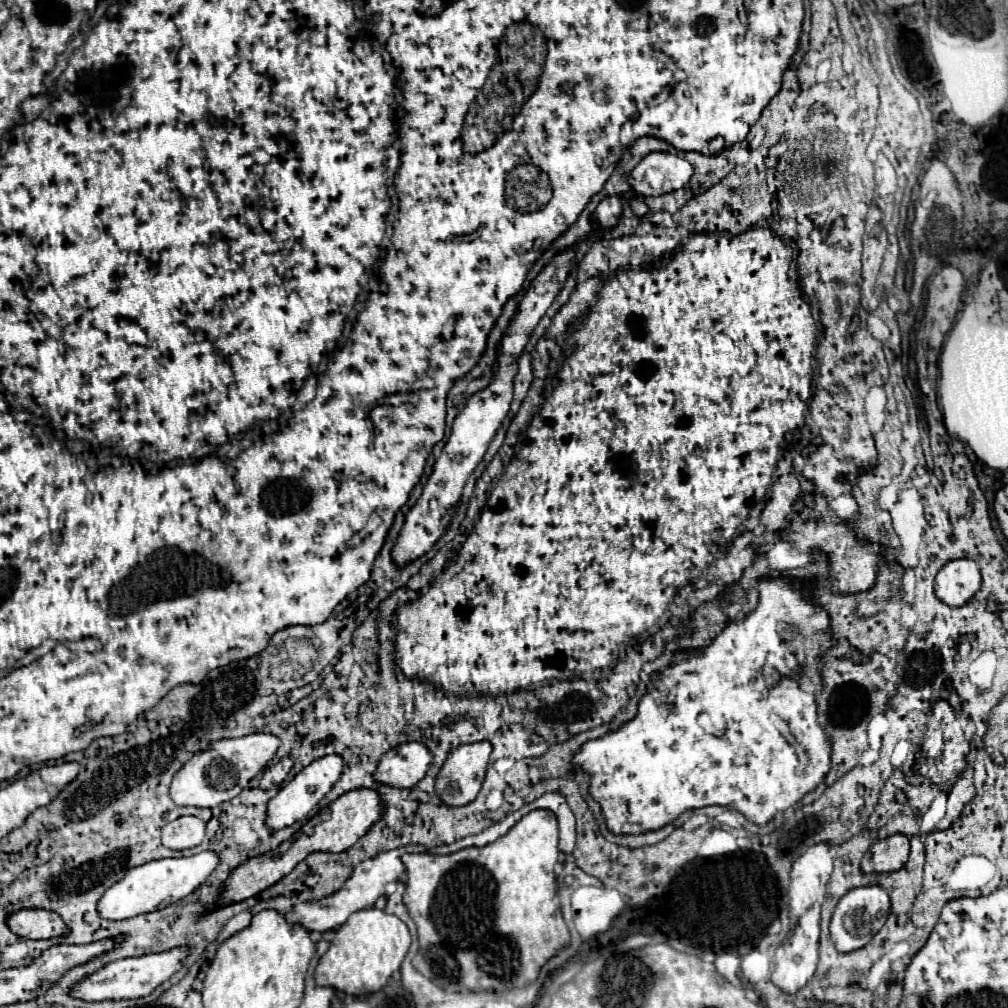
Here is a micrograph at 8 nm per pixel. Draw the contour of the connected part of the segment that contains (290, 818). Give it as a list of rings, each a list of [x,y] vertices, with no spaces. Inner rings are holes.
[[[329,754],[329,756],[313,760],[287,786],[279,788],[279,794],[275,798],[271,798],[267,806],[267,826],[277,830],[277,828],[291,826],[297,820],[303,820],[315,808],[315,804],[319,804],[319,800],[333,788],[341,772],[343,772],[343,758],[339,754]]]

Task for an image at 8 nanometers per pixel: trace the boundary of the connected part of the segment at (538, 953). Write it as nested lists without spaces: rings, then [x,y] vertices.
[[[533,810],[505,836],[483,848],[463,848],[447,856],[405,854],[407,884],[403,904],[419,932],[419,952],[413,958],[415,970],[449,992],[461,992],[459,986],[465,986],[461,978],[477,968],[507,982],[507,988],[523,988],[535,982],[541,966],[569,944],[569,930],[561,912],[557,912],[557,878],[553,872],[559,858],[557,836],[555,814],[551,810]]]

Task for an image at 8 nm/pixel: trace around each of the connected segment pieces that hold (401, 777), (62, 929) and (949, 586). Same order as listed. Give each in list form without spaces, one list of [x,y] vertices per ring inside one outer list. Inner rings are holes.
[[[405,742],[381,758],[375,778],[395,788],[413,788],[427,774],[431,762],[433,754],[423,742]]]
[[[19,910],[7,918],[9,928],[21,938],[57,938],[65,936],[67,924],[57,912],[49,910]]]
[[[971,558],[951,560],[935,576],[935,596],[953,608],[971,602],[979,588],[981,588],[979,566]]]

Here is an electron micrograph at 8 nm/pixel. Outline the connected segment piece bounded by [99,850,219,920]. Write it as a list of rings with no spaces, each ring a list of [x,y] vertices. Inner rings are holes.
[[[205,850],[189,858],[163,858],[131,868],[125,874],[125,878],[121,878],[103,894],[103,898],[99,900],[99,914],[107,920],[123,920],[137,914],[161,910],[173,902],[179,902],[193,890],[197,890],[217,868],[217,864],[219,864],[219,854]]]

